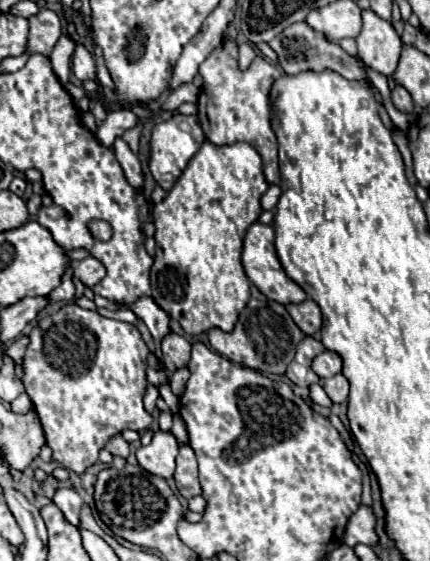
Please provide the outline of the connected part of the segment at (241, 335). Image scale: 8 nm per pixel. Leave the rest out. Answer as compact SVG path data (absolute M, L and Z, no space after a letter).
M251 285L251 299L249 299L247 307L241 311L241 315L235 323L235 329L231 333L225 333L219 327L213 327L207 331L207 337L209 337L209 345L219 355L227 357L233 363L251 367L255 371L283 375L285 367L289 365L291 357L295 355L297 343L305 335L293 323L291 315L285 311L285 307L281 303L267 299L255 285Z

